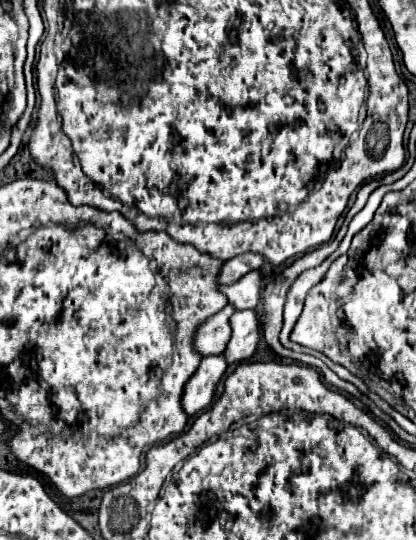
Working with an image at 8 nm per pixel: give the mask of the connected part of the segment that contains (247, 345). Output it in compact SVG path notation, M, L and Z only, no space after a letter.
M238 310L232 316L232 338L224 350L228 364L248 360L260 342L260 318L256 310Z

